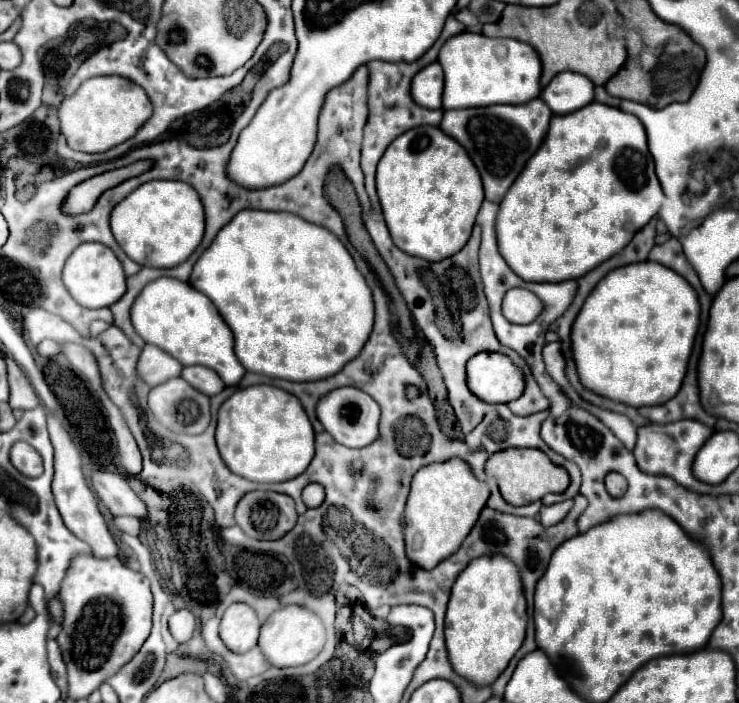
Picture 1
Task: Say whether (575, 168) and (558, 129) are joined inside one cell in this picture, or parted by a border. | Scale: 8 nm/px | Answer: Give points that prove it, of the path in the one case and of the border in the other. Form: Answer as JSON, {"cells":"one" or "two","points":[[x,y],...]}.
{"cells":"one","points":[[565,166],[553,143]]}

